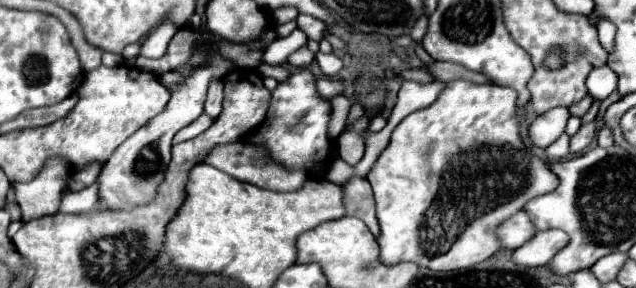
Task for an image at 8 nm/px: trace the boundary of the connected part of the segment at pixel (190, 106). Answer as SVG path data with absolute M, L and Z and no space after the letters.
M219 54L215 58L193 70L191 76L181 86L171 88L171 100L157 118L153 118L145 128L141 128L133 138L129 138L123 146L115 150L115 154L109 158L109 162L103 166L103 170L97 176L99 184L99 198L103 200L103 210L121 210L131 206L141 206L155 200L159 184L165 180L165 170L171 162L171 140L177 130L191 124L195 118L203 114L203 104L207 96L207 86L211 78L223 78L233 66L225 62Z

